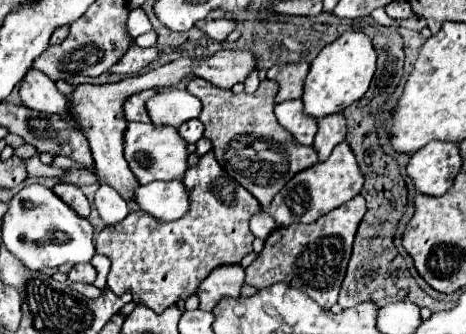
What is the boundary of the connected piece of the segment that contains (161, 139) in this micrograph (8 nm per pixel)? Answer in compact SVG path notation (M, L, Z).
M131 122L125 132L125 158L137 176L139 184L149 184L153 180L181 180L185 176L187 164L187 142L181 138L179 130L173 126L155 126L155 124L141 124Z

